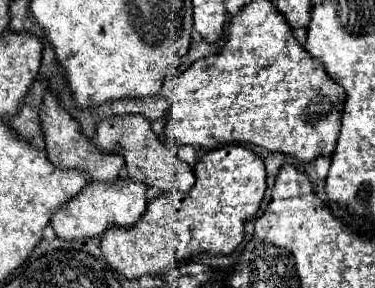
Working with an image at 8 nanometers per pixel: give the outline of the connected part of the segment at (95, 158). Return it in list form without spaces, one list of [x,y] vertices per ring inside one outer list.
[[[48,91],[44,95],[42,107],[40,107],[40,121],[42,121],[42,131],[46,137],[46,151],[48,151],[48,159],[60,167],[60,169],[80,169],[86,175],[90,175],[90,179],[94,181],[112,181],[118,179],[122,167],[124,167],[124,157],[120,153],[108,153],[108,151],[100,151],[96,145],[92,145],[92,141],[82,133],[78,121],[60,105],[58,97]]]

